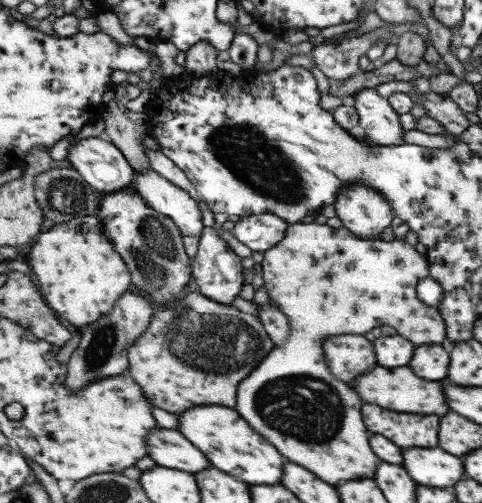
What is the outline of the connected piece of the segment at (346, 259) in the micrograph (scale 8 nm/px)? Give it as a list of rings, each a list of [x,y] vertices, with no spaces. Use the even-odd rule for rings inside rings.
[[[319,219],[311,223],[290,224],[285,237],[275,247],[263,252],[259,265],[267,293],[271,301],[277,302],[287,315],[291,334],[281,348],[276,347],[241,383],[236,410],[265,439],[275,443],[289,461],[301,463],[327,483],[337,486],[352,479],[372,479],[376,467],[380,465],[380,457],[369,444],[369,431],[361,410],[363,405],[359,403],[361,399],[355,390],[329,371],[325,341],[341,335],[363,336],[373,328],[385,325],[392,327],[397,336],[412,341],[413,345],[445,345],[445,325],[439,310],[416,298],[417,282],[428,277],[425,255],[419,254],[405,240],[361,239],[344,225],[335,229]]]

